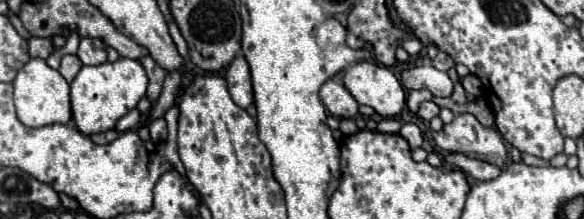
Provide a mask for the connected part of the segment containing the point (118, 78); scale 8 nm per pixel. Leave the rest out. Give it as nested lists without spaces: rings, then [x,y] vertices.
[[[120,57],[116,63],[102,63],[94,67],[82,67],[72,81],[70,103],[72,119],[82,135],[104,133],[116,127],[116,121],[136,107],[136,103],[146,95],[148,77],[140,61]]]

